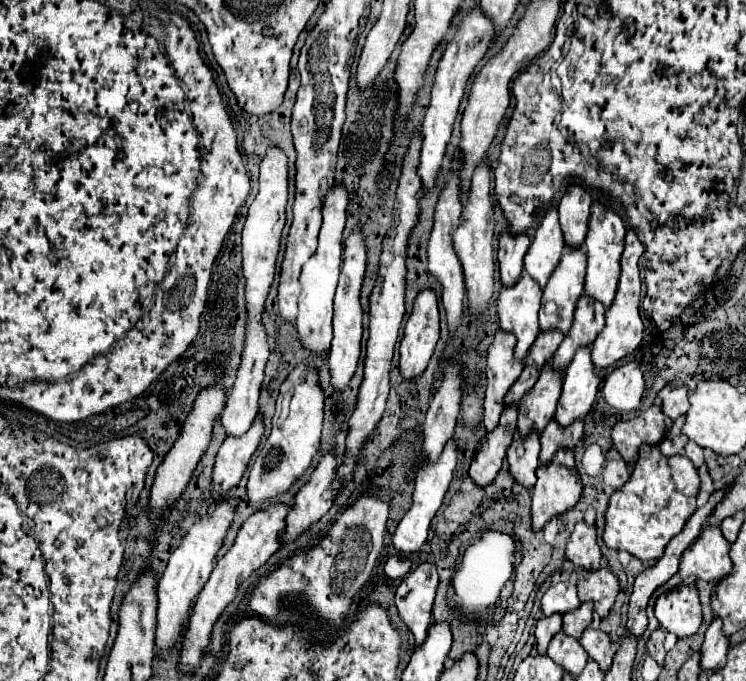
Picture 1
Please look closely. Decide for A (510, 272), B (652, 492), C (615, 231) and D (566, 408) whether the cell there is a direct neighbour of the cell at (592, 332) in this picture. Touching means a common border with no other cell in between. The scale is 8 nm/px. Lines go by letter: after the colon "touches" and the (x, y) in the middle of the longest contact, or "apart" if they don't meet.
A: apart
B: apart
C: touches (594, 300)
D: touches (573, 356)

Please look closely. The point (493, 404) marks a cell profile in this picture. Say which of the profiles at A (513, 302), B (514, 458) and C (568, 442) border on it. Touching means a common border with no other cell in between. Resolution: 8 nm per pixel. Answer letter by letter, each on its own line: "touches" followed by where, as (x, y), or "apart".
A: touches (514, 344)
B: apart
C: apart

